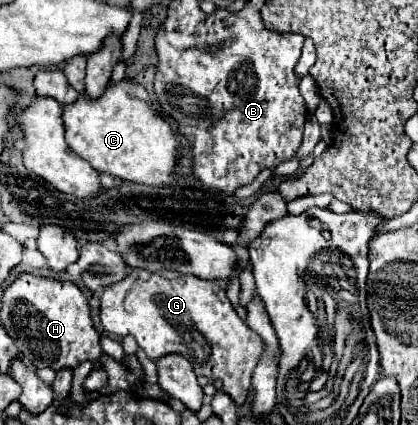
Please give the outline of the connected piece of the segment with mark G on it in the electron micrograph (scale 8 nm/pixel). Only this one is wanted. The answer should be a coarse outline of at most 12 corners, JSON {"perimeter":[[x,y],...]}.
{"perimeter":[[133,268],[101,322],[245,404],[263,340],[225,288]]}

